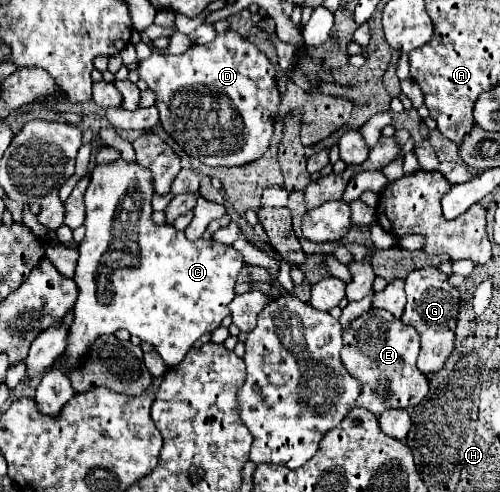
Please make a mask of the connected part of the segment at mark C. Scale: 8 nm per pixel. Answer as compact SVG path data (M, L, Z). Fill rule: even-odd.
M120 159L112 165L98 165L92 171L84 195L86 237L78 247L80 259L74 275L80 295L74 305L74 323L64 351L68 369L82 361L98 335L110 335L118 329L126 329L130 335L148 341L168 367L176 367L204 333L212 333L220 327L222 319L230 315L228 303L234 299L234 283L244 263L242 255L232 245L222 245L212 239L188 241L184 233L174 227L154 225L150 219L152 195L152 175L138 163L126 163Z

